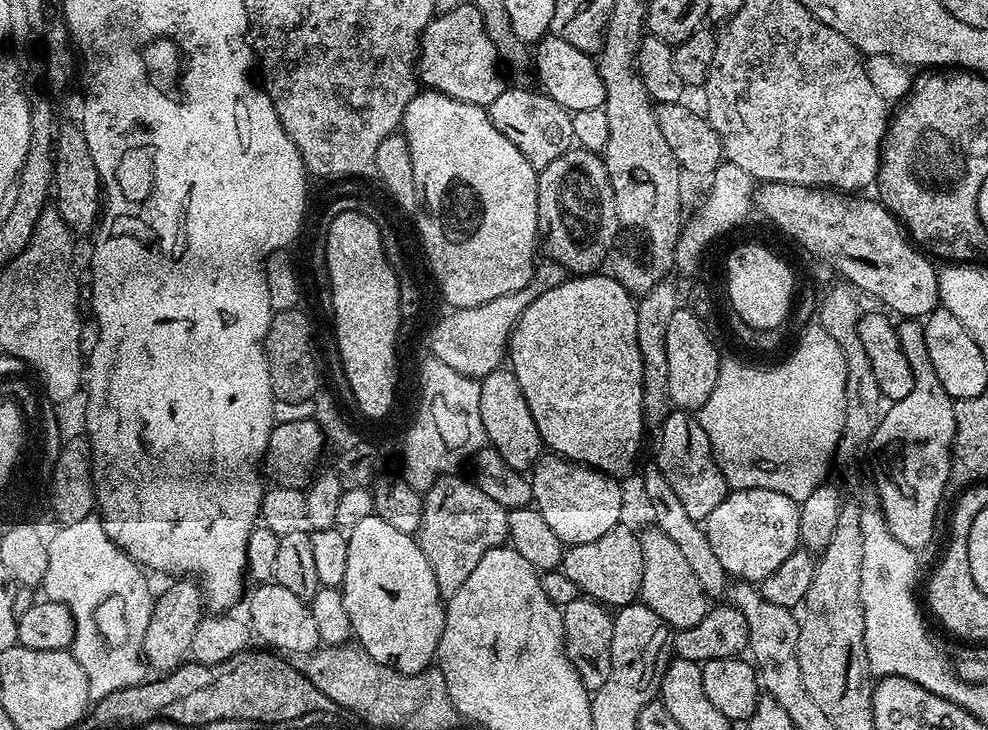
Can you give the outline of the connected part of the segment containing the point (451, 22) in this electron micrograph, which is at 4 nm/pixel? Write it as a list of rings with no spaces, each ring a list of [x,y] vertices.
[[[471,2],[433,16],[420,39],[418,80],[425,89],[441,92],[462,102],[487,106],[502,94],[506,87],[500,73],[502,61],[487,36],[482,14]]]

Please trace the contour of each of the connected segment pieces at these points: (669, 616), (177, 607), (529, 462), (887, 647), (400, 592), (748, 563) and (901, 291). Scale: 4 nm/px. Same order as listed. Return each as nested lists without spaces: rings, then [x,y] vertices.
[[[649,526],[645,532],[641,531],[639,538],[644,559],[639,599],[646,606],[650,606],[650,610],[654,610],[658,618],[665,620],[669,629],[679,630],[698,626],[698,622],[706,618],[710,599],[695,577],[694,570],[686,562],[685,555],[660,528],[655,526]]]
[[[176,578],[164,593],[157,595],[152,602],[150,622],[144,635],[144,659],[149,669],[157,668],[160,674],[167,674],[185,663],[192,651],[194,630],[202,619],[202,589],[195,579]]]
[[[511,367],[495,368],[490,374],[482,377],[476,405],[482,414],[487,443],[496,448],[498,454],[514,470],[523,473],[531,469],[540,459],[544,443],[538,434],[538,426],[534,426],[534,414],[530,414],[530,406],[526,406],[526,394],[522,394],[522,386],[518,386],[518,378]]]
[[[868,510],[861,511],[860,517],[862,518],[862,590],[860,593],[862,594],[862,610],[864,611],[864,641],[866,642],[866,654],[868,655],[868,664],[872,667],[873,673],[877,677],[883,678],[885,676],[907,676],[909,680],[913,680],[916,676],[920,676],[920,680],[928,680],[928,676],[924,676],[924,672],[920,672],[920,660],[928,660],[928,664],[936,664],[936,656],[912,656],[912,668],[908,668],[908,656],[892,656],[892,648],[900,648],[900,652],[904,652],[904,648],[929,648],[931,644],[924,644],[924,639],[930,635],[929,629],[924,628],[924,616],[925,613],[922,611],[920,613],[920,608],[916,605],[916,596],[912,593],[912,579],[916,576],[916,556],[917,553],[913,551],[911,548],[907,548],[906,546],[902,546],[902,542],[898,542],[898,538],[894,538],[890,534],[890,530],[886,526],[886,522],[884,521],[884,513],[879,510],[873,510],[873,512],[868,512]]]
[[[375,514],[368,518],[363,518],[362,522],[350,529],[347,533],[347,538],[346,578],[342,585],[342,591],[344,601],[346,602],[346,614],[352,623],[352,631],[359,647],[365,648],[370,654],[370,658],[374,658],[402,674],[410,674],[412,676],[415,672],[421,672],[423,668],[429,667],[436,659],[438,642],[442,638],[442,630],[444,629],[444,609],[446,607],[445,601],[438,590],[438,582],[434,578],[434,570],[430,570],[430,562],[426,558],[426,554],[420,549],[419,543],[412,536],[402,534],[402,530],[394,530],[394,526],[390,526],[390,522],[382,522],[382,518],[378,518]]]
[[[737,488],[718,502],[718,507],[702,521],[702,527],[729,577],[756,586],[801,547],[799,512],[800,504],[786,494],[778,494],[778,490]]]
[[[764,182],[759,188],[760,193],[757,191],[754,196],[756,212],[760,211],[778,231],[785,232],[790,239],[797,240],[806,251],[813,252],[816,258],[828,263],[865,297],[868,295],[881,300],[889,313],[897,312],[897,317],[900,318],[926,318],[940,304],[937,265],[932,265],[933,261],[927,255],[920,256],[921,249],[910,242],[905,229],[882,203],[875,199],[852,200],[856,198],[839,190],[807,188],[801,184]]]

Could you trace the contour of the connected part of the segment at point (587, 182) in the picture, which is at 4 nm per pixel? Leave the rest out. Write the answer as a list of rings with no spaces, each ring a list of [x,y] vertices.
[[[579,146],[554,158],[550,166],[539,169],[538,230],[547,259],[556,260],[569,274],[592,274],[613,251],[616,235],[622,232],[616,209],[616,195],[603,159]]]

